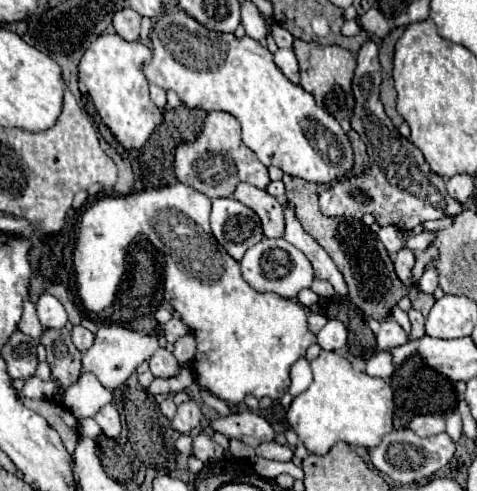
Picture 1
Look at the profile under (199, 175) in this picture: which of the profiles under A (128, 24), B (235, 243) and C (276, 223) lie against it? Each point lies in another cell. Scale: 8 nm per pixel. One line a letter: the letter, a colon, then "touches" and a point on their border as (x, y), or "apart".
A: apart
B: touches (221, 197)
C: touches (247, 183)

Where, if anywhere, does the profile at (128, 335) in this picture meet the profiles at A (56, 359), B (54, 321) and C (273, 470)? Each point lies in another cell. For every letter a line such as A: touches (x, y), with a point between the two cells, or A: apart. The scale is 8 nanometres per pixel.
A: touches (80, 363)
B: apart
C: apart

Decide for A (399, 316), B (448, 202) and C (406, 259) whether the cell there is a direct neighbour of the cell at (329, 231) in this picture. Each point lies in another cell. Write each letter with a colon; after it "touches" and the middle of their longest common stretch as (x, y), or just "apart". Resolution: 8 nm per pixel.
A: touches (390, 311)
B: touches (337, 216)
C: touches (395, 271)

